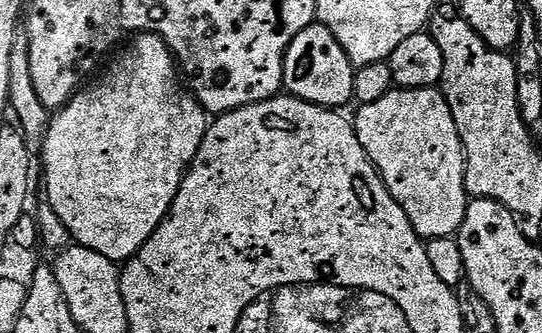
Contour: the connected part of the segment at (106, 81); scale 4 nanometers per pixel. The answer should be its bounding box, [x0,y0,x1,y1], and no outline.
[41,33,209,263]

